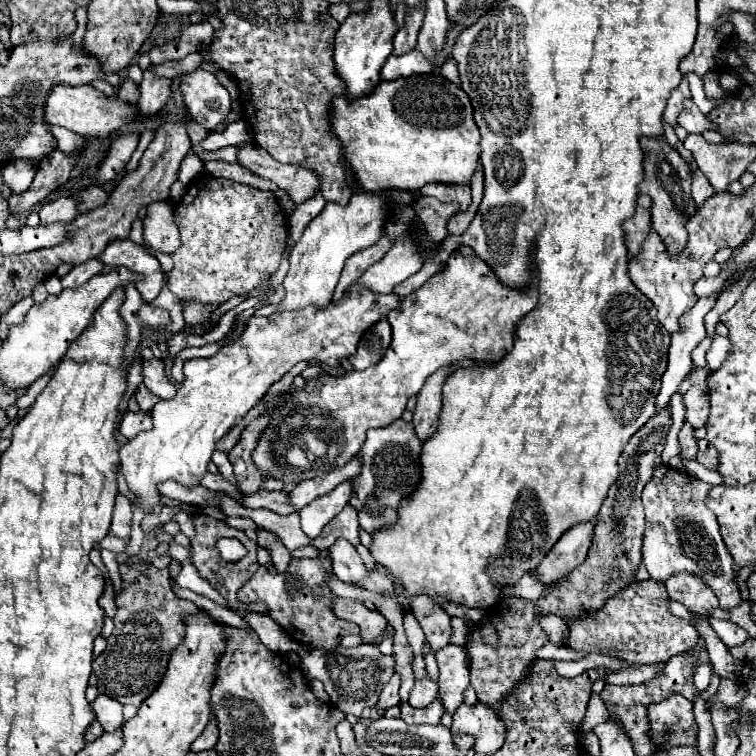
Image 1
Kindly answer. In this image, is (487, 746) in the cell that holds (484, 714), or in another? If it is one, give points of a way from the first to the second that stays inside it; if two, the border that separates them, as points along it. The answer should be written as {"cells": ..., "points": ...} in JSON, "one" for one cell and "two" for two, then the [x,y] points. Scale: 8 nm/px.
{"cells":"one","points":[[490,730]]}

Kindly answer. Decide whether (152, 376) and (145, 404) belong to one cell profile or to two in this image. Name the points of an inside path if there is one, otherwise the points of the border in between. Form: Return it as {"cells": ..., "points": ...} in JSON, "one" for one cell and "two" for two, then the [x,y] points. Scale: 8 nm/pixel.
{"cells":"two","points":[[143,384],[146,385],[146,387],[154,395],[156,395],[156,397],[159,397],[161,400]]}

